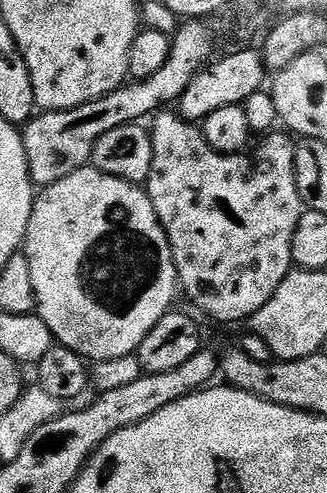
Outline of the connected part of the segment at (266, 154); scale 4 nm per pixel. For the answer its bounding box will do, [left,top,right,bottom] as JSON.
[146,110,305,324]

